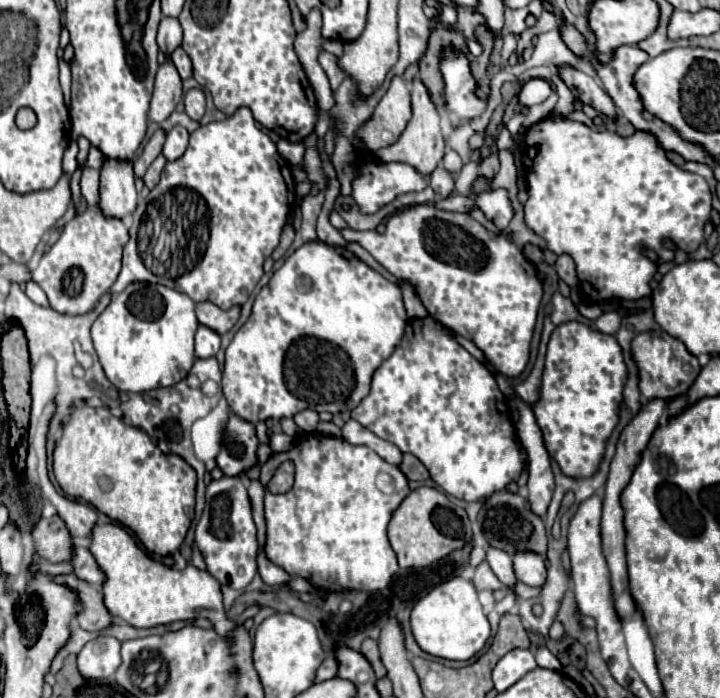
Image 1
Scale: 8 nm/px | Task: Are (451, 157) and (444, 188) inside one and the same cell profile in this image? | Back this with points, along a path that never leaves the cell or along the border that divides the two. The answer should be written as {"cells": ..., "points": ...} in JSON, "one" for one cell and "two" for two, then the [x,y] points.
{"cells":"two","points":[[440,164],[444,168],[446,168],[448,172],[451,172],[455,176]]}

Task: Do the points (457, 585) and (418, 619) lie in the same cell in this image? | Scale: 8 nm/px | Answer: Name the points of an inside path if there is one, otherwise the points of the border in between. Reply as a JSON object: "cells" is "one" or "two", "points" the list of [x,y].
{"cells":"one","points":[[456,607]]}

